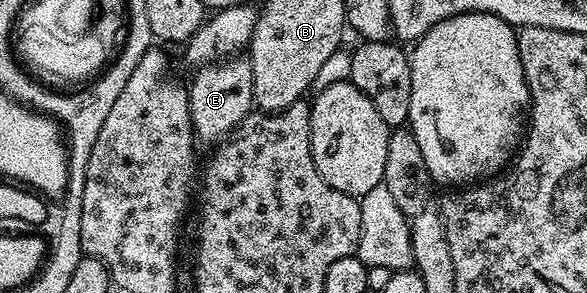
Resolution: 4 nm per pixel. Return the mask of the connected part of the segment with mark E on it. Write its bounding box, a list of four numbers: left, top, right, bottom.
[187,55,254,143]

